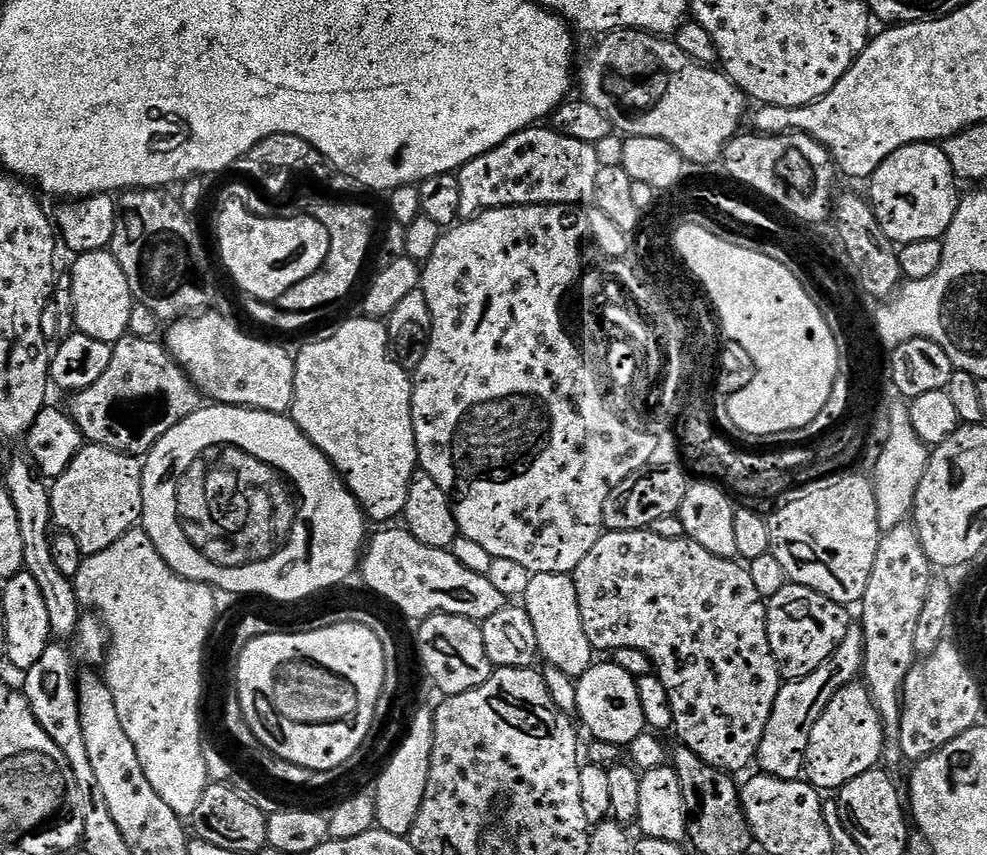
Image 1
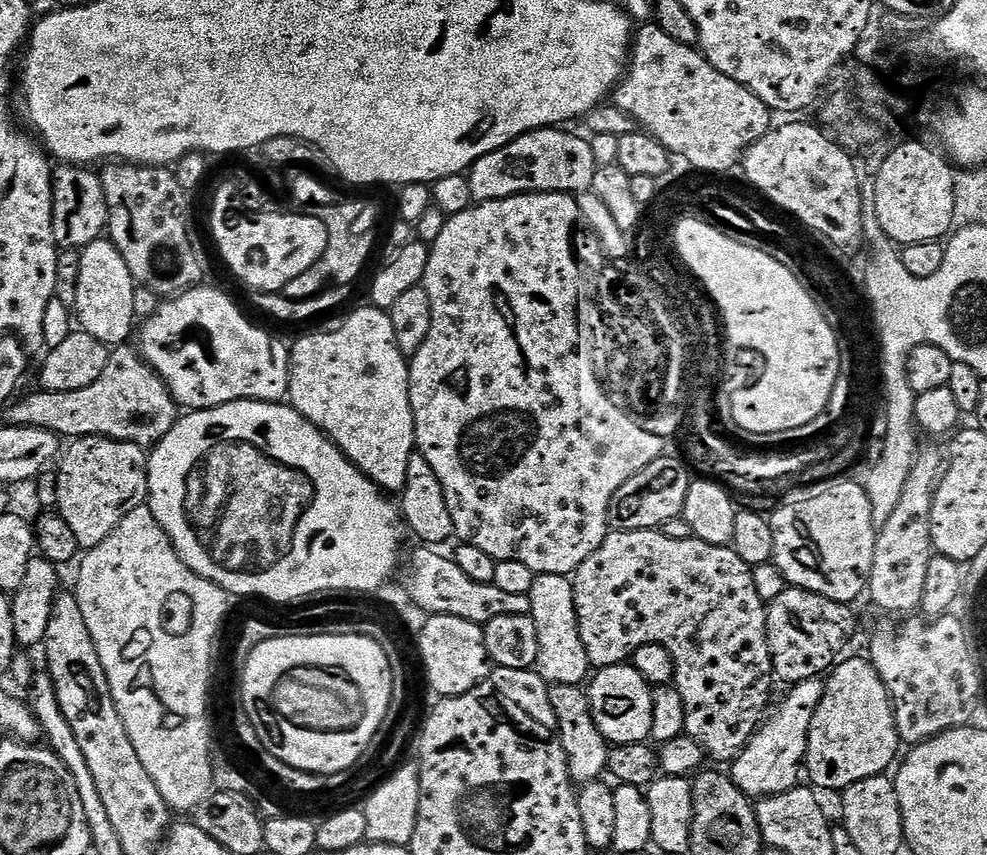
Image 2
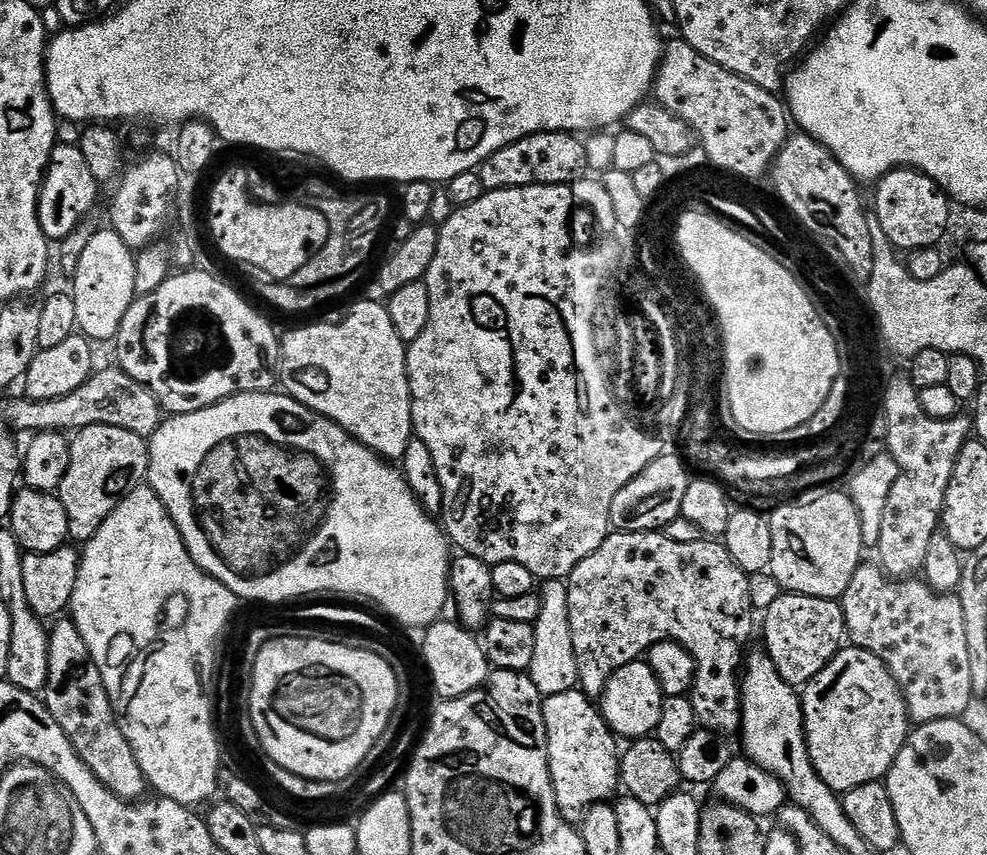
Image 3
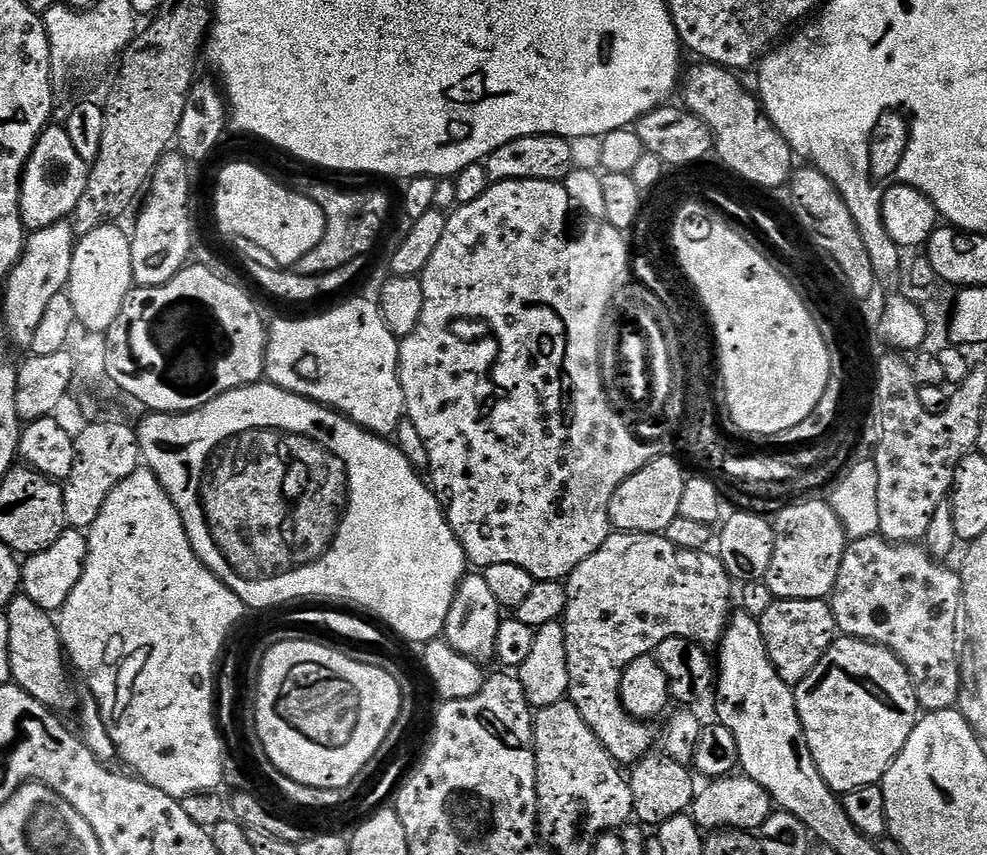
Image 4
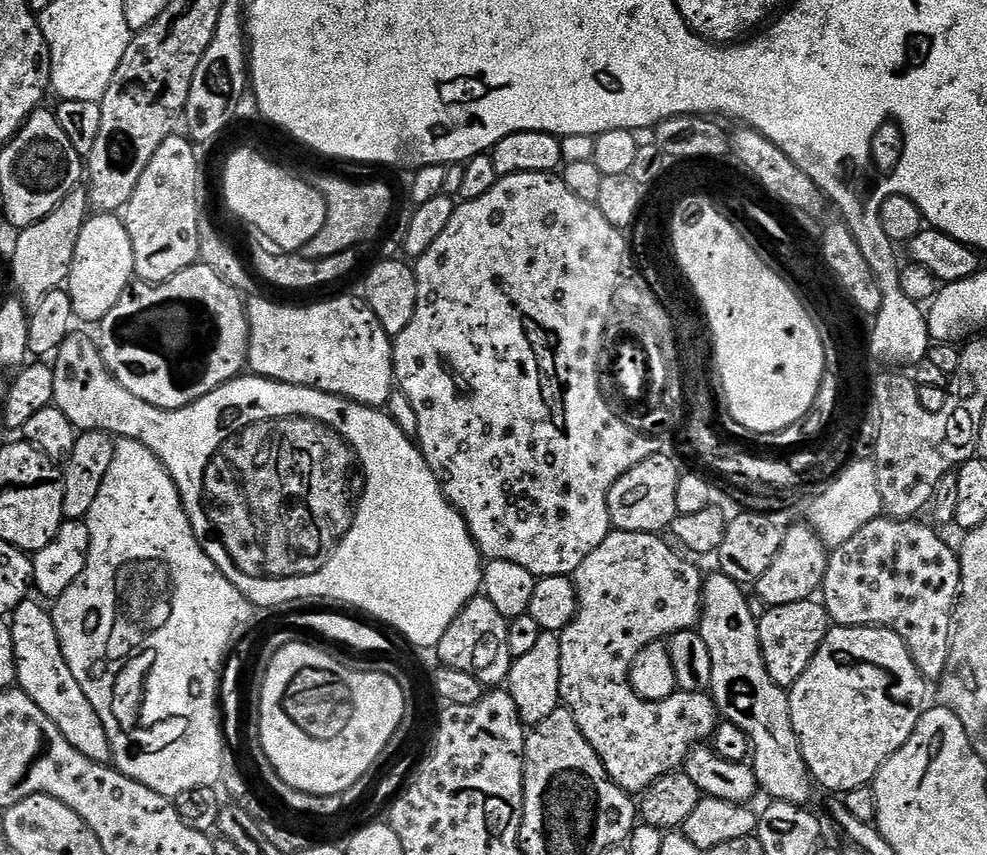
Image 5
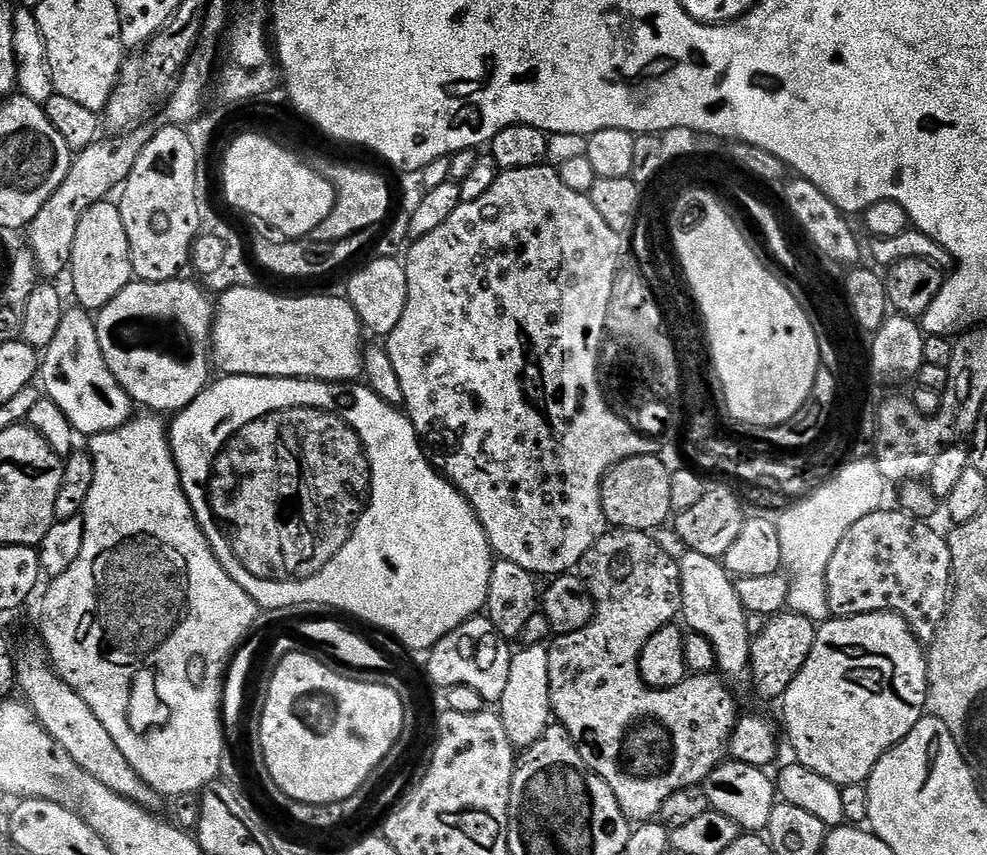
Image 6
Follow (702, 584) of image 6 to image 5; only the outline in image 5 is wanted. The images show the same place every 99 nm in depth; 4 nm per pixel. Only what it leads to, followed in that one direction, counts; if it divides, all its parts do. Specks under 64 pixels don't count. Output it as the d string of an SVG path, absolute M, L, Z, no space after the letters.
M716 570L704 581L702 593L702 607L698 631L707 649L710 650L713 680L710 687L712 701L716 704L717 713L727 723L738 726L742 734L746 734L750 745L750 763L756 783L761 793L765 792L772 800L781 800L791 804L811 805L814 781L808 772L806 762L802 758L802 746L798 742L798 734L794 734L794 722L790 718L790 702L788 692L770 678L770 670L766 670L766 662L762 658L760 645L760 625L750 614L748 596L741 585L736 584L729 576Z

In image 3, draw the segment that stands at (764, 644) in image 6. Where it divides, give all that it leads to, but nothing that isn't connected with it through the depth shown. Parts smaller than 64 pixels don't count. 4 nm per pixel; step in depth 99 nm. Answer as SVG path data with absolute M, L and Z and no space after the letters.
M781 594L778 602L774 602L774 606L763 613L762 620L763 647L778 665L781 678L793 686L810 683L836 657L846 640L844 615L839 600Z

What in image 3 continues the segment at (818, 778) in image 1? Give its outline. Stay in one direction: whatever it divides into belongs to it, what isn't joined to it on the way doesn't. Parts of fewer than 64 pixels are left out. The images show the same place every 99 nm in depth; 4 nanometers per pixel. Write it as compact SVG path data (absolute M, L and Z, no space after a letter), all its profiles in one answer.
M855 646L841 647L836 657L810 683L803 685L802 707L804 710L804 737L808 739L808 753L812 759L814 770L820 775L822 782L826 782L826 786L830 786L832 791L837 794L854 790L854 786L866 786L866 782L883 781L887 777L888 771L892 769L893 762L898 758L902 746L907 742L910 735L908 707L904 701L904 695L900 693L900 687L896 684L896 679L892 677L890 670L877 656Z

